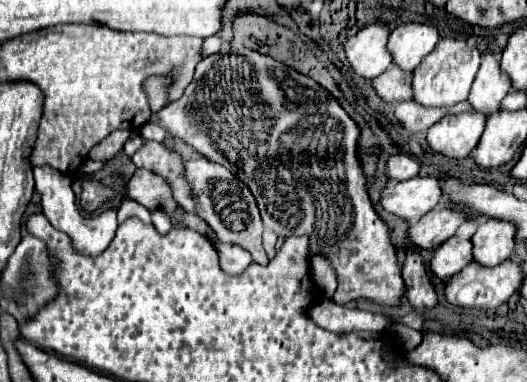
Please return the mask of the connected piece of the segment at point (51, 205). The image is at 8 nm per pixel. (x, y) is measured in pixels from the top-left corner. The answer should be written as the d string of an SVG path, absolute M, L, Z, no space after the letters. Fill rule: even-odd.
M48 165L34 167L33 169L36 191L42 197L43 214L48 217L52 227L68 233L72 243L74 243L74 249L80 249L80 253L86 253L86 255L102 253L110 245L110 241L114 239L114 233L118 227L117 209L106 209L104 215L98 215L98 217L83 217L80 215L78 205L76 205L76 195L70 187L70 177L58 173L56 169Z

